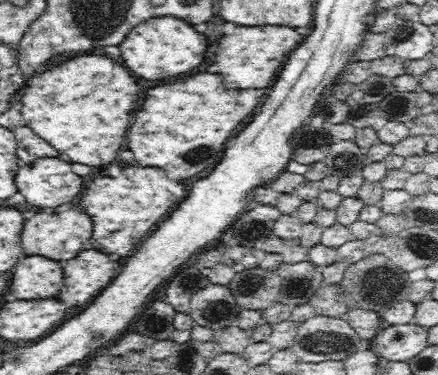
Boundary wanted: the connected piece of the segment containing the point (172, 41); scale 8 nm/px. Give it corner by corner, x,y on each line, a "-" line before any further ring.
151,18
151,22
143,22
135,26
125,42
119,44
125,66
129,66
135,74
139,74
145,80
161,80
169,76
179,76
183,72
189,72
191,68
199,66
205,58
207,50
207,38
193,30
191,24
179,20
179,18

